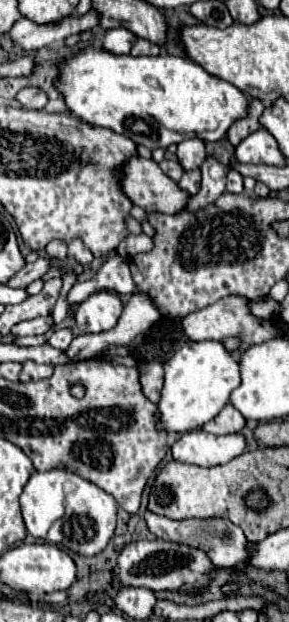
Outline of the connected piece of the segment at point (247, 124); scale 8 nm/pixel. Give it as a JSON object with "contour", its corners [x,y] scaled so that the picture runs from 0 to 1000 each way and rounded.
{"contour":[[[862,159],[862,178],[848,188],[820,191],[799,204],[792,204],[792,227],[806,233],[820,233],[841,220],[855,220],[862,214],[882,214],[889,207],[903,207],[896,201],[896,182],[910,182],[910,166],[896,159]]]}

